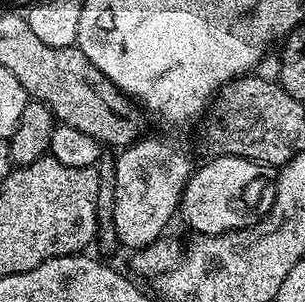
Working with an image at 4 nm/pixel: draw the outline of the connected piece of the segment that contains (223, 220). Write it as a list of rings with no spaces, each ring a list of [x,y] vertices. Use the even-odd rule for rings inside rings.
[[[215,157],[206,159],[190,174],[182,192],[180,217],[183,217],[203,237],[215,237],[233,229],[244,229],[251,222],[265,217],[275,199],[273,170],[246,158]]]

